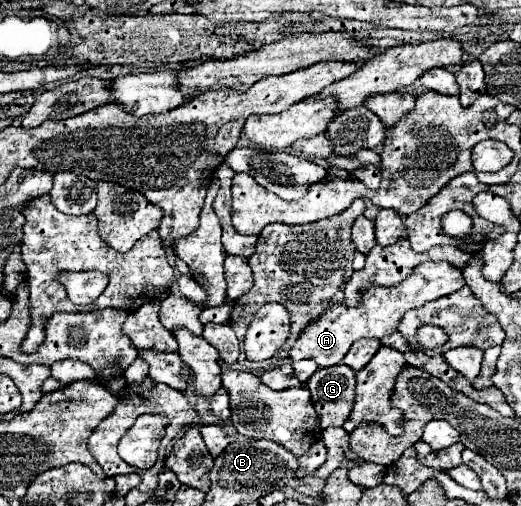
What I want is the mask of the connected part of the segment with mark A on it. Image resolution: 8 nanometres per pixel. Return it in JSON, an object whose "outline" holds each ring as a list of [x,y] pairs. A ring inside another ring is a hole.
{"outline":[[[426,261],[418,265],[412,271],[412,275],[398,287],[376,287],[376,285],[370,287],[364,293],[364,301],[360,307],[346,307],[346,305],[330,307],[320,319],[316,319],[312,325],[304,329],[296,345],[290,349],[290,359],[294,361],[314,359],[320,367],[338,365],[354,341],[362,337],[376,337],[376,339],[388,337],[388,333],[394,333],[398,329],[398,323],[406,311],[418,309],[428,301],[454,293],[464,285],[466,281],[462,277],[462,269],[448,265],[448,261]]]}

